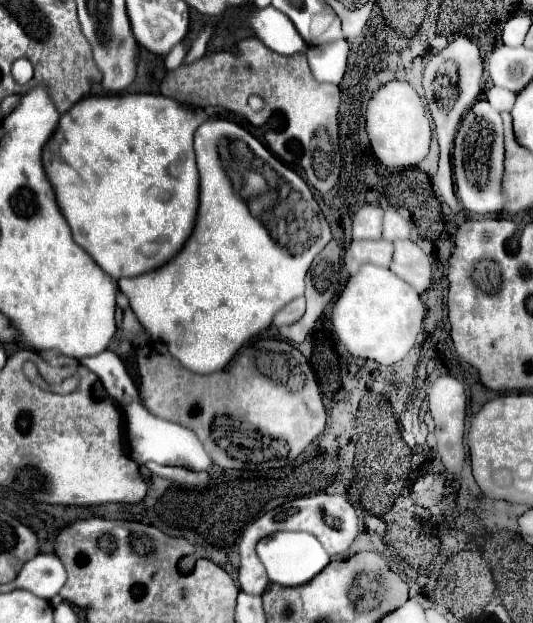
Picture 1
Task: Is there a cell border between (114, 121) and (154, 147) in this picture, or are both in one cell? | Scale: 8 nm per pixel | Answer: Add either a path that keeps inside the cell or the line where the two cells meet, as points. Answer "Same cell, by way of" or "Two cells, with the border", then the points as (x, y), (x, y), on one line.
Same cell, by way of (140, 112)

